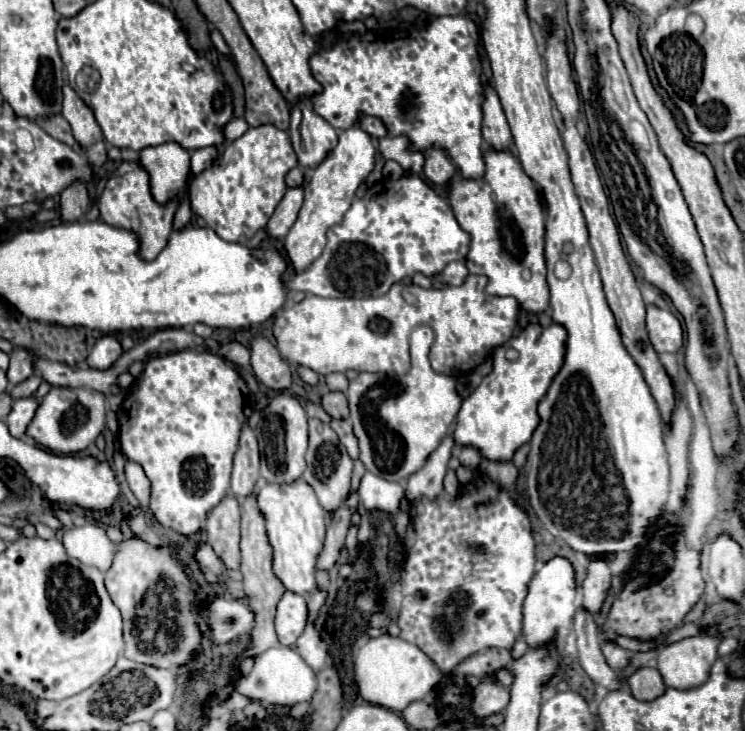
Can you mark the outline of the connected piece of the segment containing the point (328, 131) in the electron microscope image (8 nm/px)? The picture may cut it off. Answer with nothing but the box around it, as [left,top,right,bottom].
[289,97,337,173]

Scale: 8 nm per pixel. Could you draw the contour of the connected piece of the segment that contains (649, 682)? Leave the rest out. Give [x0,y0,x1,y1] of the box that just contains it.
[627,667,665,701]

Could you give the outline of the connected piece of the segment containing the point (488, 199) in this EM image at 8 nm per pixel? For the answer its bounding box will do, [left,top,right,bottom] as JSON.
[447,149,549,313]

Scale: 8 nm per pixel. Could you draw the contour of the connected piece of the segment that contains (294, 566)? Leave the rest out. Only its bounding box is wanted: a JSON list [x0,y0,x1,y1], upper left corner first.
[257,479,325,593]

